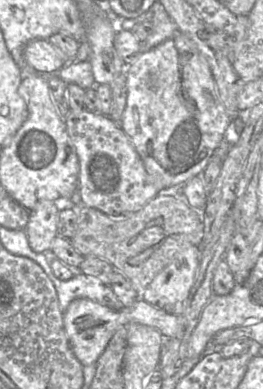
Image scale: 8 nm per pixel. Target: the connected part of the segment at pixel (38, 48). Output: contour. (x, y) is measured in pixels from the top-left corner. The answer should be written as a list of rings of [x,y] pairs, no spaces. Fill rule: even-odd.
[[[47,39],[29,42],[24,48],[23,57],[25,63],[37,73],[55,73],[71,62]]]

